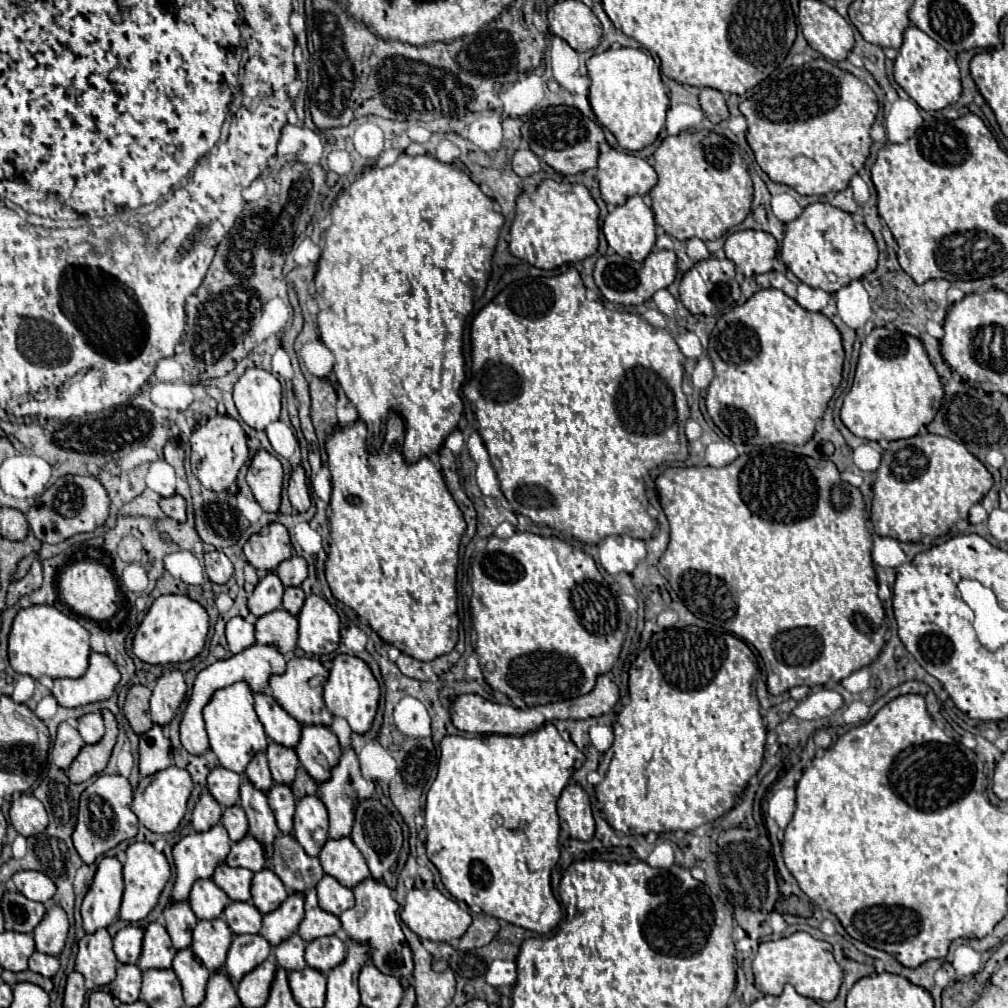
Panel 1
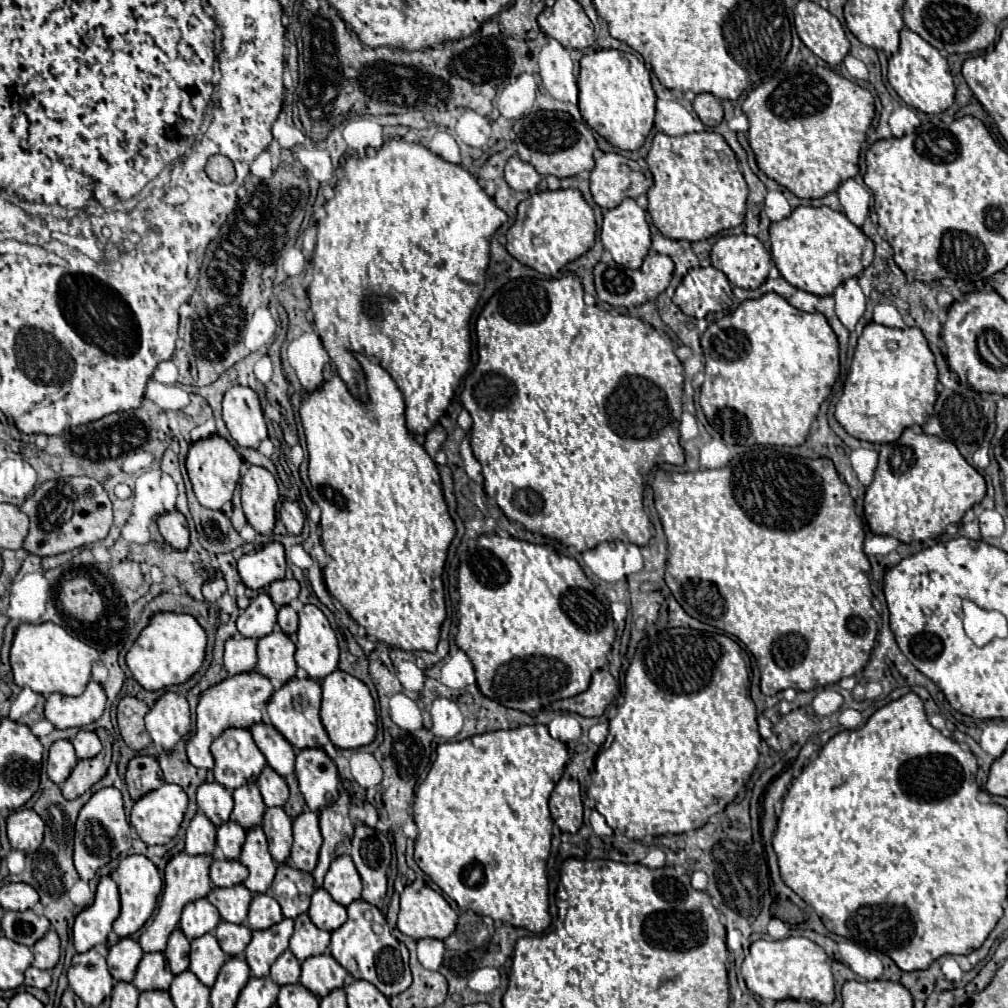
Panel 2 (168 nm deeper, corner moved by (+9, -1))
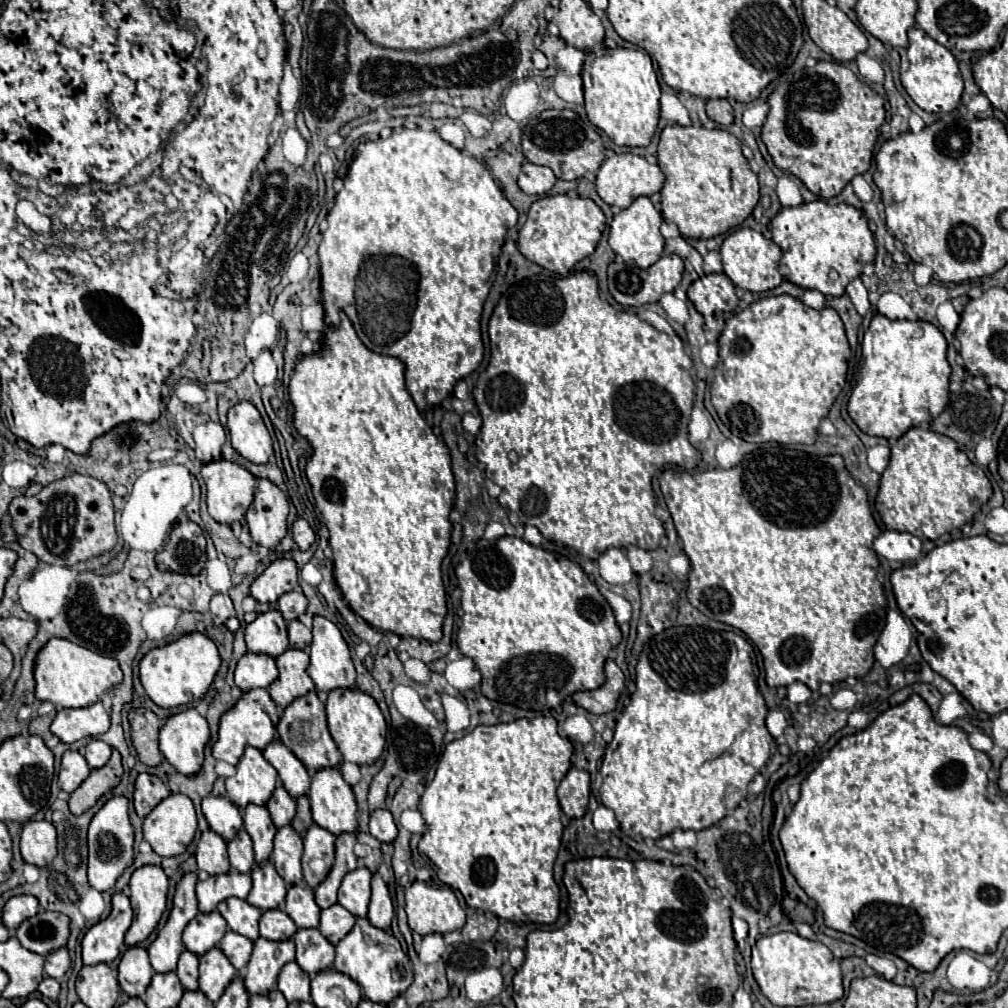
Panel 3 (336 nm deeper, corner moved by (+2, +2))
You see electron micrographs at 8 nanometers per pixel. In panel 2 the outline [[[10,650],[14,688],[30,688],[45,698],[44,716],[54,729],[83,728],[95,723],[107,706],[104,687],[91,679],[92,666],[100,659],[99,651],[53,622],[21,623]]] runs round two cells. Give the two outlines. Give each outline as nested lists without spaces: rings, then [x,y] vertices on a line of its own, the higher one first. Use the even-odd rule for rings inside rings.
[[[53,622],[21,623],[16,629],[10,650],[14,688],[30,688],[41,697],[62,694],[63,697],[78,697],[91,680],[92,666],[100,659],[99,651],[75,636],[70,636],[64,628]]]
[[[91,679],[81,696],[50,694],[45,698],[44,716],[54,729],[83,728],[100,719],[107,704],[103,685]]]

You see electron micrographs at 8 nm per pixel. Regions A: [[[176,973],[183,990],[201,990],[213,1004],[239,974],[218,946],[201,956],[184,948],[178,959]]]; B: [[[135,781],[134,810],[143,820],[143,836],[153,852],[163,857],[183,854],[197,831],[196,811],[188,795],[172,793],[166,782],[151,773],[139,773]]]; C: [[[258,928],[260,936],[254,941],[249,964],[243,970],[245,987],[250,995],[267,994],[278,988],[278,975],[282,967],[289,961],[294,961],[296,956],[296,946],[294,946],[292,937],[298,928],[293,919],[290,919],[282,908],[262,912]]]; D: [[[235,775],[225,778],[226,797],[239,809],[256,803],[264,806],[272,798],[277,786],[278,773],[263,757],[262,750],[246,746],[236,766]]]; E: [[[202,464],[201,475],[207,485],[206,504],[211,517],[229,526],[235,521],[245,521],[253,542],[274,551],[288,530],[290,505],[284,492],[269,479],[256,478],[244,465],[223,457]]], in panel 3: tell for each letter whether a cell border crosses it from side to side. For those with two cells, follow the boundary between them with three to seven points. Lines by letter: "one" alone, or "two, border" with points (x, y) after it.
A: two, border (198, 956), (198, 973), (198, 989)
B: two, border (170, 792), (156, 805), (143, 819)
C: two, border (259, 936), (268, 938), (271, 941), (291, 938)
D: one
E: two, border (256, 478), (254, 495), (244, 514), (245, 520)

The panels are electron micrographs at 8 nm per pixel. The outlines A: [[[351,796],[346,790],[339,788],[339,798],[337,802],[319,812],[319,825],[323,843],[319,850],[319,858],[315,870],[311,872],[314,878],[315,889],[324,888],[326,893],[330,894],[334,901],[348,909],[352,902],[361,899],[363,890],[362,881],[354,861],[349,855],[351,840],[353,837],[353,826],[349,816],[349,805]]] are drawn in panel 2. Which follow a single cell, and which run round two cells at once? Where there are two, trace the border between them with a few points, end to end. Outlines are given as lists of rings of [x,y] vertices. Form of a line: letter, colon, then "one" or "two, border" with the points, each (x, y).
A: two, border (348, 855), (338, 856), (329, 865), (323, 879), (323, 887)

